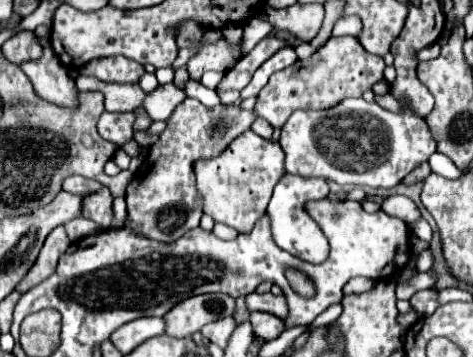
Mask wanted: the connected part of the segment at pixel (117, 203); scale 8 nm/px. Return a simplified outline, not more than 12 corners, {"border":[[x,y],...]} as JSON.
{"border":[[124,197],[113,202],[113,221],[110,228],[122,228],[127,216]]}

